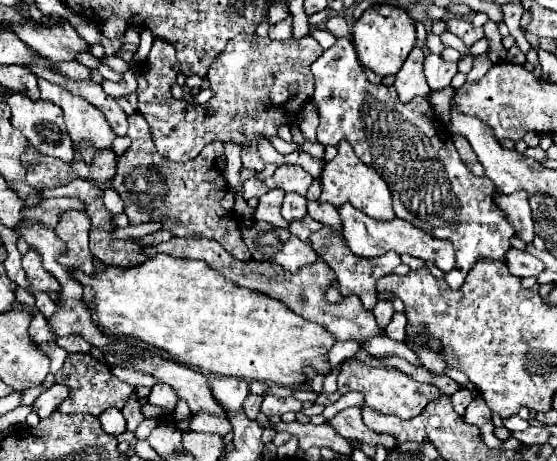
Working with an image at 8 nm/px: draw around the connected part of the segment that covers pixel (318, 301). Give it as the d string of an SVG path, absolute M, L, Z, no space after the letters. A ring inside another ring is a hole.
M174 238L170 242L162 242L158 246L150 246L146 250L146 256L152 258L158 252L176 256L176 258L202 258L208 266L212 266L214 270L222 272L226 278L230 278L234 284L262 292L274 300L284 302L290 310L294 310L296 314L300 314L302 318L310 320L310 322L318 322L320 326L328 328L332 334L336 334L336 340L356 340L360 344L368 342L374 336L382 336L384 330L378 326L376 318L372 312L364 310L360 298L356 298L354 294L344 296L340 302L332 304L324 298L326 290L332 288L332 280L334 280L334 272L326 266L326 262L318 260L312 266L302 266L298 272L286 272L282 266L276 266L272 262L256 262L256 260L248 260L248 262L240 262L236 258L232 258L218 242L214 240L204 240L204 238Z

